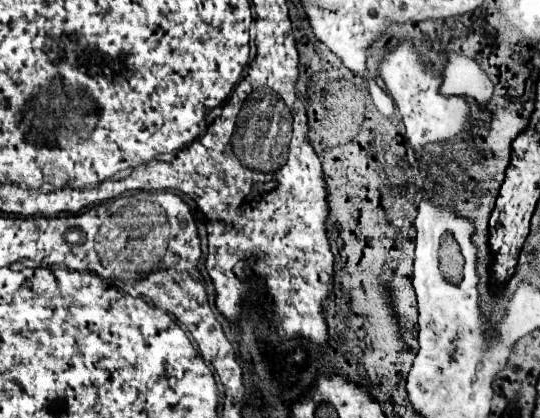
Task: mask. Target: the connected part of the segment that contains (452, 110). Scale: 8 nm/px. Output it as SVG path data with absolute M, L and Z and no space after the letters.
M411 40L399 42L399 46L391 52L383 54L379 74L385 80L387 92L395 100L397 110L403 116L407 138L411 146L415 148L417 156L421 154L421 148L425 148L431 142L447 142L449 138L459 136L465 130L467 116L469 116L469 104L463 98L457 96L441 96L441 74L431 74L425 66L421 66L421 60L413 48Z

